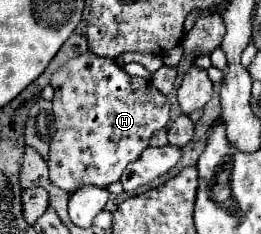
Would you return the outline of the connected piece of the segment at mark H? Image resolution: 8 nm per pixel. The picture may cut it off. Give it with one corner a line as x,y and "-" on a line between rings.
90,52
68,60
52,74
56,134
50,144
50,180
62,190
82,186
108,188
120,182
130,162
148,148
152,134
168,122
168,100
150,80
130,76
112,58
96,58

